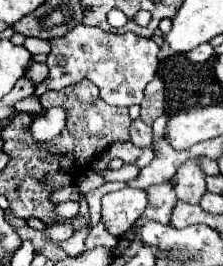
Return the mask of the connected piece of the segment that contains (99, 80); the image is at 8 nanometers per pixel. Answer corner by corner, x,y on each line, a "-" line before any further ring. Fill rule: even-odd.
78,24
66,36
52,38
50,46
52,46
52,52
48,54
48,60
46,60
48,78
44,82
36,84
34,96
42,96
48,90
62,90
62,88
74,86
80,80
90,80
94,86
98,86
98,90
100,90
98,96
106,104
110,104
110,106
132,106
132,104
142,102
144,88
156,76
156,70
158,70
158,60
156,60
158,46
150,38
142,38
142,36
136,36
130,32
128,34
110,34
110,32
92,28
92,26

